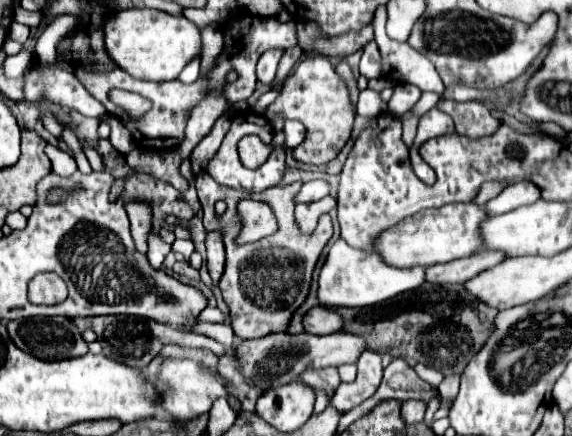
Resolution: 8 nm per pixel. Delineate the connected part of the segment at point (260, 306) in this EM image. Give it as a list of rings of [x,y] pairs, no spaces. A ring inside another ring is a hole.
[[[206,173],[196,177],[196,191],[198,199],[204,211],[204,227],[206,231],[224,231],[224,245],[226,245],[226,269],[220,279],[222,295],[230,307],[230,319],[232,329],[240,339],[260,339],[270,333],[284,333],[290,327],[294,311],[306,301],[312,273],[316,269],[316,263],[322,255],[322,249],[332,237],[332,221],[328,215],[322,215],[318,221],[318,227],[312,235],[302,235],[294,223],[294,195],[302,183],[292,183],[288,187],[274,187],[266,189],[264,193],[238,193],[238,191],[226,191],[222,185],[218,185],[214,179],[210,179]],[[218,199],[224,199],[228,209],[226,213],[218,215],[214,211],[214,203]],[[242,199],[254,199],[264,201],[272,207],[278,231],[270,237],[264,237],[264,241],[238,245],[234,239],[240,233],[242,217],[238,215],[238,201]]]

